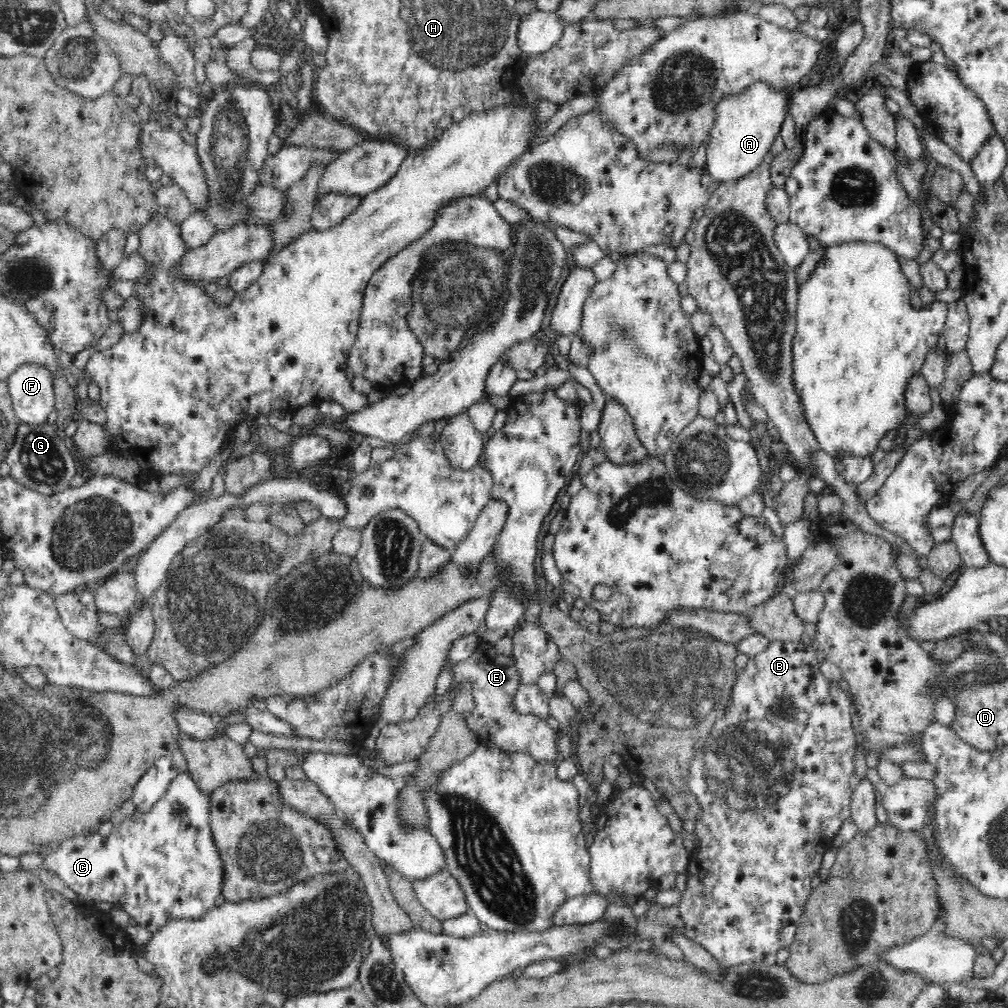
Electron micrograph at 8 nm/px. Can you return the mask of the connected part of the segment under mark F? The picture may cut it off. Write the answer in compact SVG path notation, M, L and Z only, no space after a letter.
M27 362L16 367L6 383L13 413L18 421L48 422L54 408L53 372L44 363Z

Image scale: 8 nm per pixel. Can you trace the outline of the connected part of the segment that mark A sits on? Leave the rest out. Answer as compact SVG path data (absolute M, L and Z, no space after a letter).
M767 85L752 86L734 98L724 98L718 105L715 128L705 151L705 172L718 185L738 180L766 165L770 148L781 130L786 114L788 92L776 92Z

